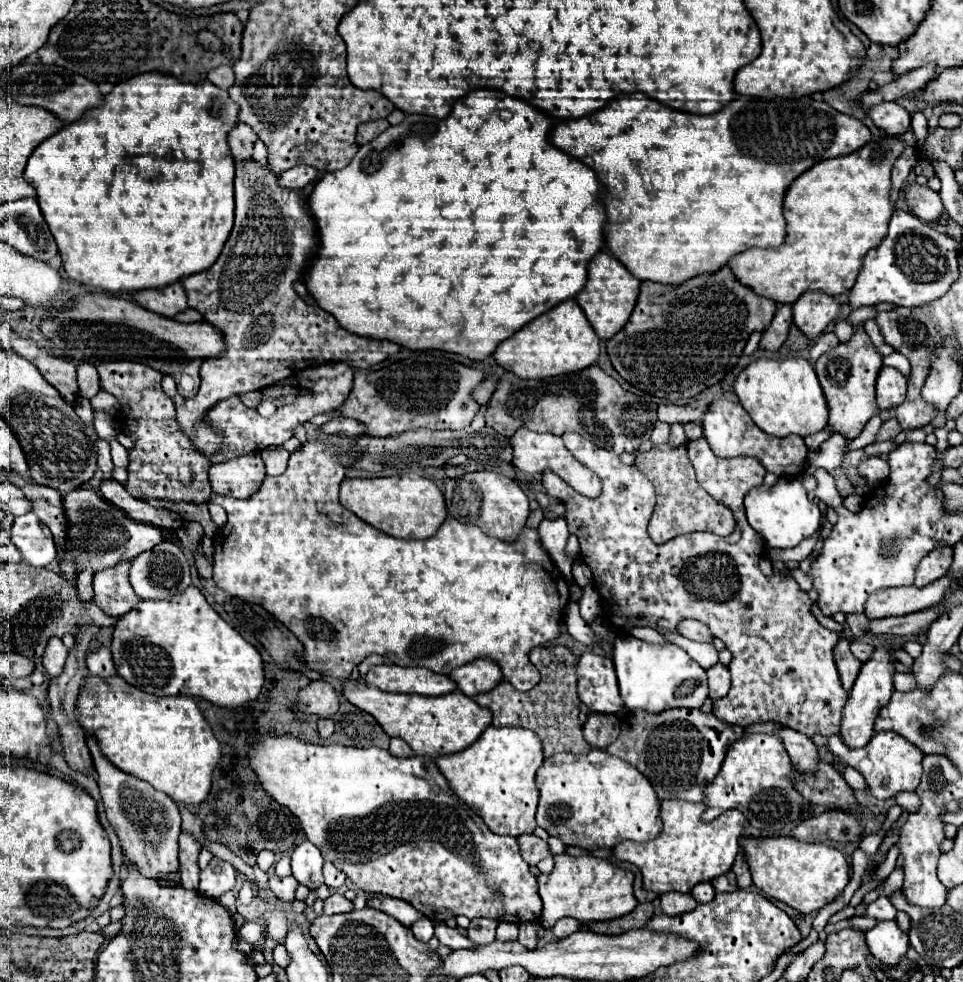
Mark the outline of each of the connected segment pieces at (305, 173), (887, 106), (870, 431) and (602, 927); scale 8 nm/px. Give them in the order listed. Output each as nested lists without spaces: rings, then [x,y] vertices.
[[[296,165],[296,167],[292,167],[292,169],[288,169],[280,175],[280,185],[288,187],[288,189],[302,189],[310,181],[314,181],[316,175],[318,175],[318,171],[312,169],[310,165],[308,167],[306,165]]]
[[[886,101],[876,107],[870,107],[868,117],[874,121],[876,127],[884,129],[886,133],[902,135],[910,127],[910,113],[896,101]]]
[[[872,417],[864,427],[861,434],[858,436],[858,438],[850,442],[850,445],[848,445],[848,450],[852,451],[862,449],[867,445],[874,443],[876,434],[880,427],[880,417]]]
[[[640,903],[632,913],[612,919],[612,921],[598,921],[598,923],[588,923],[588,929],[592,933],[602,933],[602,935],[620,935],[626,931],[642,929],[646,921],[654,915],[652,903]]]

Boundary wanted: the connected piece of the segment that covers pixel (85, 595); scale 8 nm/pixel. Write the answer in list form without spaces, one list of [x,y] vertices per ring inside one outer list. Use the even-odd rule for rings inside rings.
[[[82,571],[80,575],[78,575],[78,579],[76,579],[76,589],[78,589],[78,593],[80,593],[80,597],[84,599],[84,601],[90,601],[92,599],[92,571]]]

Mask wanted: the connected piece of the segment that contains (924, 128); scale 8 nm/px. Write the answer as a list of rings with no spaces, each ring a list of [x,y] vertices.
[[[922,111],[912,113],[912,131],[914,131],[918,143],[926,137],[926,133],[928,133],[928,123],[926,123],[926,117],[924,117]]]

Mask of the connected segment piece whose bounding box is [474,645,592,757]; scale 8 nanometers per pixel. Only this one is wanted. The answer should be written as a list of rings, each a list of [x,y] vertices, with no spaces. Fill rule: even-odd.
[[[546,645],[530,651],[530,663],[540,671],[540,683],[532,691],[518,691],[508,681],[500,681],[496,689],[488,693],[480,693],[474,697],[474,701],[480,707],[492,709],[492,725],[494,727],[524,727],[532,729],[544,745],[544,757],[550,757],[558,751],[570,751],[570,753],[588,753],[592,747],[582,737],[582,729],[578,723],[578,703],[580,697],[576,693],[576,673],[574,663],[576,657],[572,651],[564,645]]]

